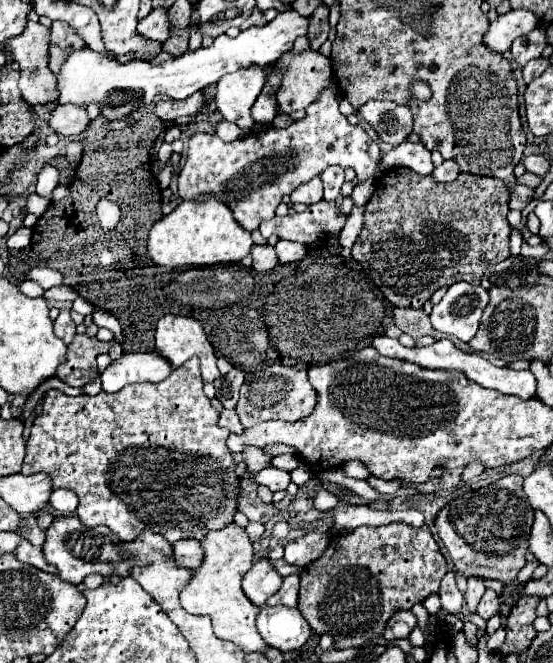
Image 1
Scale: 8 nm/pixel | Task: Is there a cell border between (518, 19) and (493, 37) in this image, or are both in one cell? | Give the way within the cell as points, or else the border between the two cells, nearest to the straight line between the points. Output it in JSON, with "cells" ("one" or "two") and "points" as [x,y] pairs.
{"cells":"one","points":[[507,28]]}

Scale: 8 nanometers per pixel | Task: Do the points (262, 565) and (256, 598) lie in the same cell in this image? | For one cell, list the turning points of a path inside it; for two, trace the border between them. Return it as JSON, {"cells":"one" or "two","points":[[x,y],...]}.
{"cells":"one","points":[[254,593]]}

